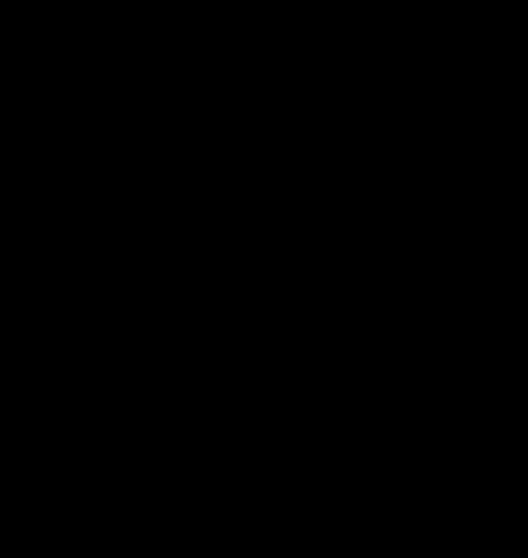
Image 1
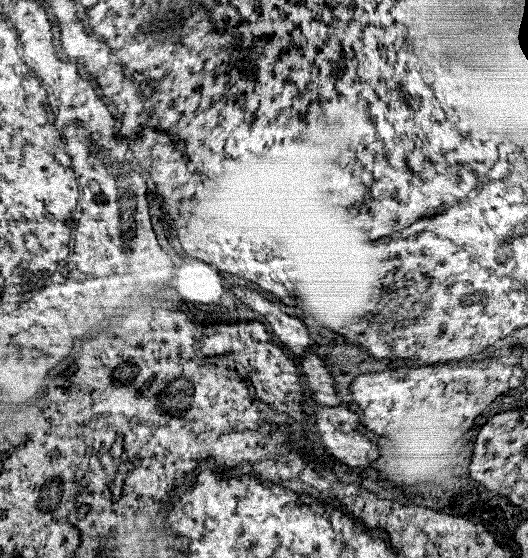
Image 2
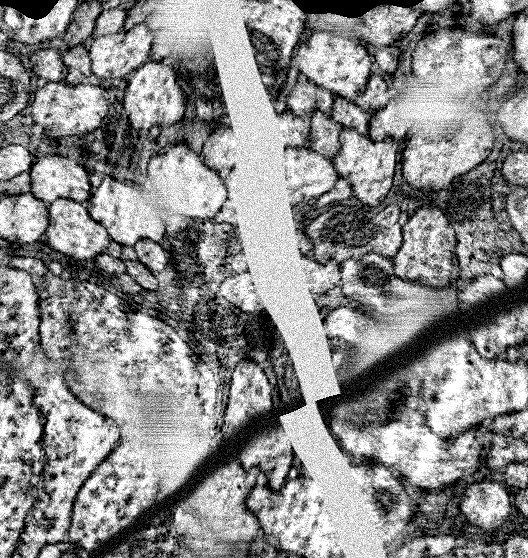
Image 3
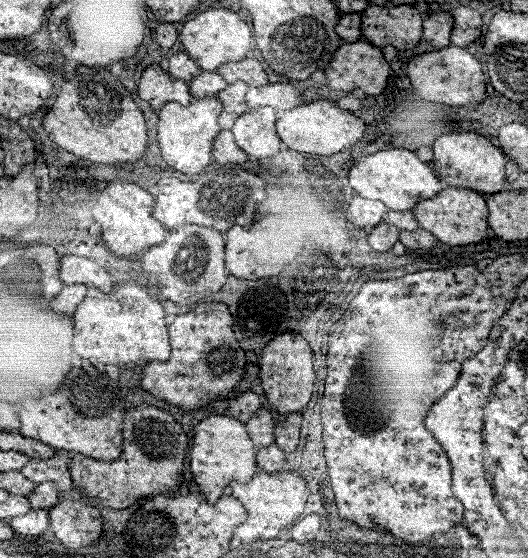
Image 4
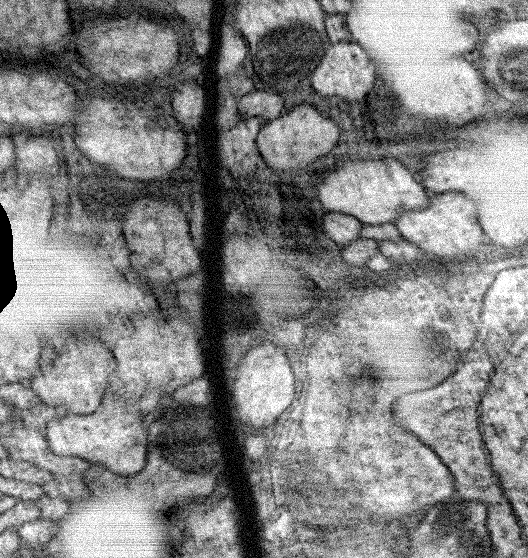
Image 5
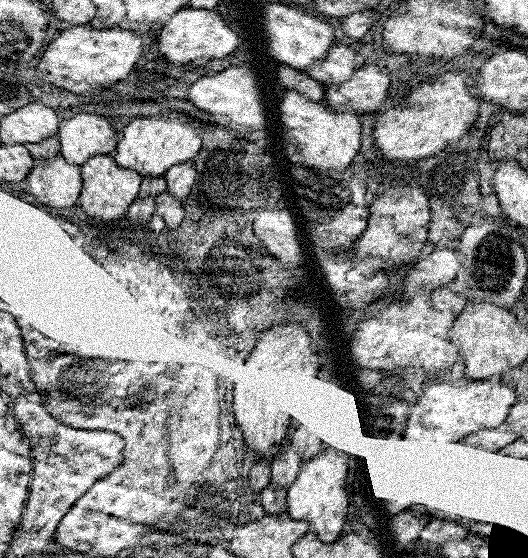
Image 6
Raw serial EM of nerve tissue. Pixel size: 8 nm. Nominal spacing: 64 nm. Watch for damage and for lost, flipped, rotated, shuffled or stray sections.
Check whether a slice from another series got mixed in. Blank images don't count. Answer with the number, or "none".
2

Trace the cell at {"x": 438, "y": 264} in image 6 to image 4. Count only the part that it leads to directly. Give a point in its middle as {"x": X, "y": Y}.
{"x": 75, "y": 270}

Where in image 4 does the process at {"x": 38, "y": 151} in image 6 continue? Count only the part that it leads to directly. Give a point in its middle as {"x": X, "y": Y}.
{"x": 518, "y": 180}

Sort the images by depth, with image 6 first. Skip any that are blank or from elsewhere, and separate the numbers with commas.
6, 5, 3, 4

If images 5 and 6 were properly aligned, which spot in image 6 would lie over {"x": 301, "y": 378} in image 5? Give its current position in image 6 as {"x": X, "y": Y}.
{"x": 227, "y": 385}

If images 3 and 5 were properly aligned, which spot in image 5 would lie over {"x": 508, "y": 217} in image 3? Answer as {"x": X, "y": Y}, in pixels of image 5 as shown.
{"x": 54, "y": 211}

